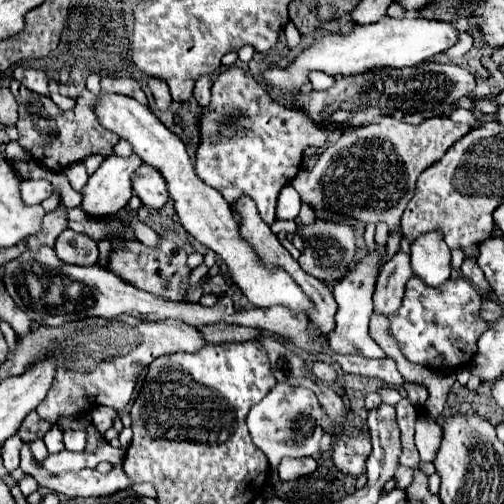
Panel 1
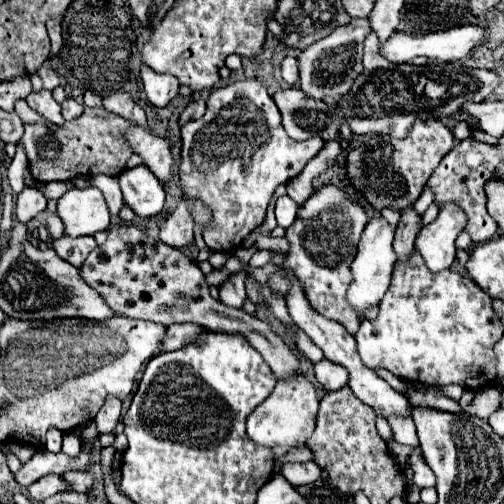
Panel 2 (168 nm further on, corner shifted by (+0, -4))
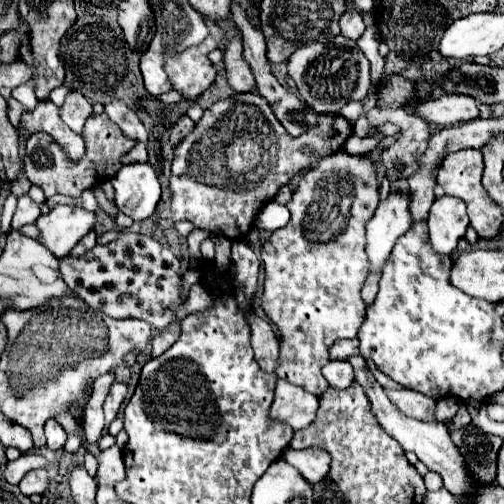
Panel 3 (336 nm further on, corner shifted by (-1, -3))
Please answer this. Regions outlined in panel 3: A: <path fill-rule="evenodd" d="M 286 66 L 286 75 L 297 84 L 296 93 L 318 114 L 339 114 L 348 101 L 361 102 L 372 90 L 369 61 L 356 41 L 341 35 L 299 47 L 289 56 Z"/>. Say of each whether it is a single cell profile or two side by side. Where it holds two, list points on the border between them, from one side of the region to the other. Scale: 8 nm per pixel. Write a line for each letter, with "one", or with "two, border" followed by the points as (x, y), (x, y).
A: one

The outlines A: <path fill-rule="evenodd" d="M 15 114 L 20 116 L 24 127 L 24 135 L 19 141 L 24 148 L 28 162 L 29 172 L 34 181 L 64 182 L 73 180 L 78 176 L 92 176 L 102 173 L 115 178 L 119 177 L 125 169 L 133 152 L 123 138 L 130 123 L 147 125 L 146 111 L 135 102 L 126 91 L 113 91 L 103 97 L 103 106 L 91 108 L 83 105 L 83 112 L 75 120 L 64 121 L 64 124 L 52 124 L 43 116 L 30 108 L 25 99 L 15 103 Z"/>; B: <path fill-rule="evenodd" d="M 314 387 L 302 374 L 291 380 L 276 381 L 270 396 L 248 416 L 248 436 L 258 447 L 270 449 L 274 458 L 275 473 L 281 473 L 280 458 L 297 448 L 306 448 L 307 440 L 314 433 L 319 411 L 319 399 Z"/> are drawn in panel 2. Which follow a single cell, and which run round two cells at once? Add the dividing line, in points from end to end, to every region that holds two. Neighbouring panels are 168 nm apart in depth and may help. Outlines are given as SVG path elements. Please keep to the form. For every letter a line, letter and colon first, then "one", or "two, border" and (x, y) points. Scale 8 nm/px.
A: two, border (102, 107), (117, 114), (131, 122)
B: one

